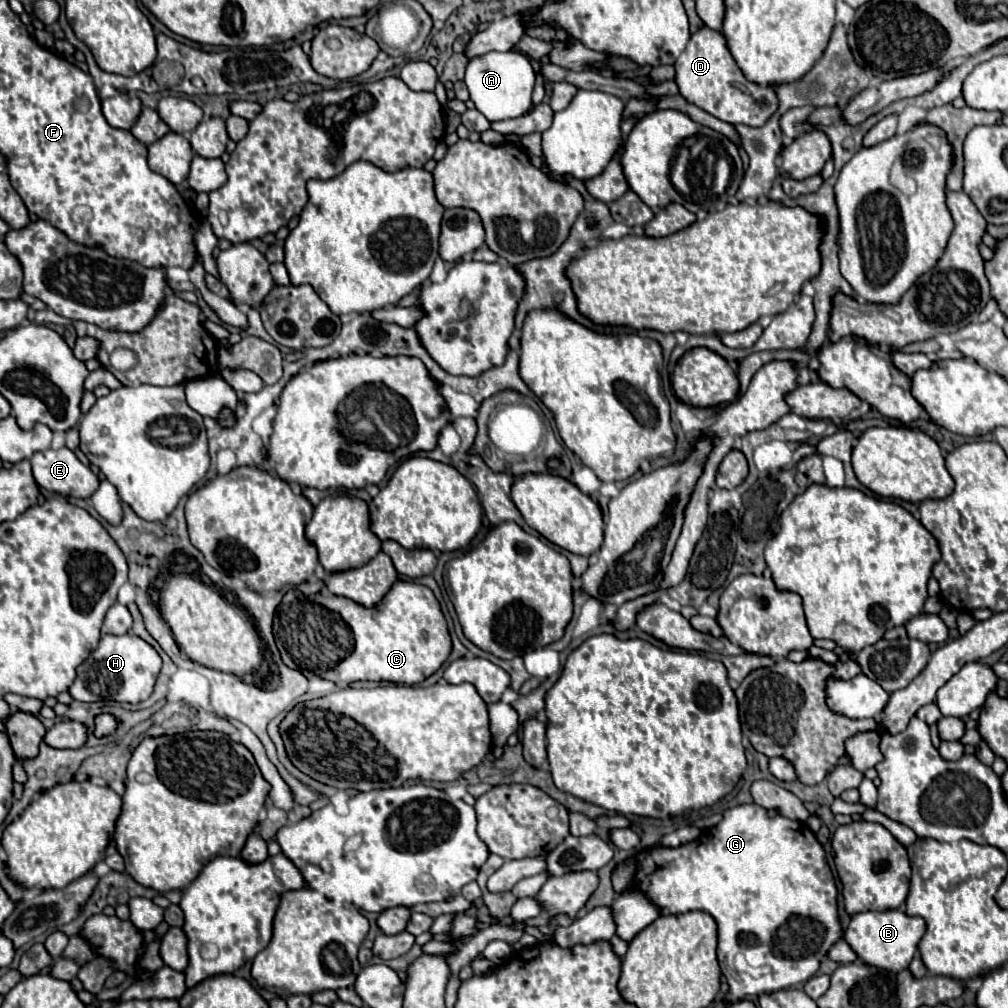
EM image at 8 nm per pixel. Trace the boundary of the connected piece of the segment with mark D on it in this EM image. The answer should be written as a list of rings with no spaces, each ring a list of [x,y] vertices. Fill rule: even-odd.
[[[702,27],[700,31],[696,31],[678,61],[674,63],[674,69],[680,95],[688,103],[704,109],[720,121],[732,125],[744,123],[750,127],[762,127],[778,111],[780,101],[776,95],[776,87],[748,81],[736,65],[728,49],[726,37],[720,31],[714,31],[710,27]]]

